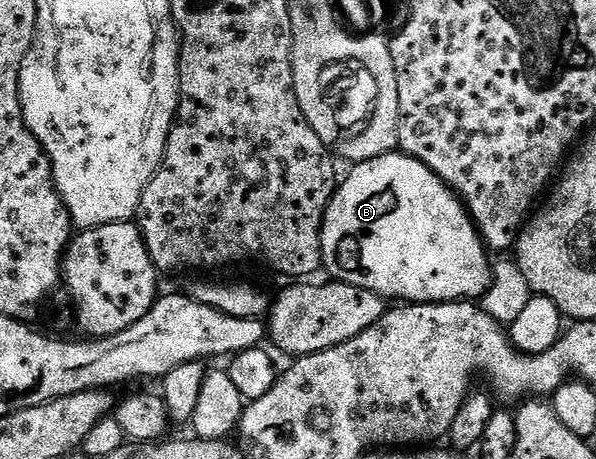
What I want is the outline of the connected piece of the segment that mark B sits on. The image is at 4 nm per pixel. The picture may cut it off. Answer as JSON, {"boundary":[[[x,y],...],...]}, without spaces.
{"boundary":[[[391,153],[381,155],[375,159],[369,159],[363,163],[349,168],[350,176],[341,180],[340,186],[330,199],[326,210],[326,216],[322,222],[322,265],[327,275],[333,282],[347,283],[360,289],[368,289],[372,293],[381,295],[387,301],[401,301],[403,304],[412,303],[452,303],[455,301],[478,301],[481,300],[488,290],[491,280],[492,259],[488,254],[488,248],[478,234],[478,228],[474,220],[466,214],[466,208],[462,200],[443,183],[436,173],[432,173],[420,161],[416,161],[411,155]]]}

